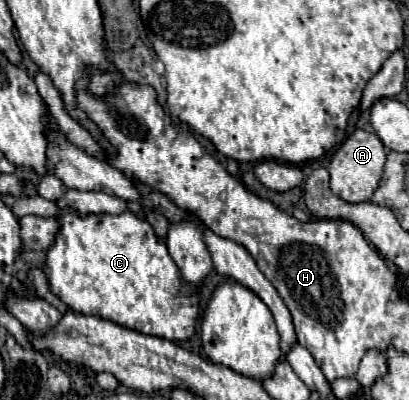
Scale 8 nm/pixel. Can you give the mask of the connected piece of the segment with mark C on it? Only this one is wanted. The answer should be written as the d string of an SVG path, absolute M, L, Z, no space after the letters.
M69 211L59 215L57 221L59 231L45 257L45 275L49 289L75 313L95 315L121 327L169 341L183 341L193 335L195 319L199 313L197 289L181 279L179 269L171 259L165 243L157 239L153 227L147 221L139 219L131 211L125 211L121 215L79 215L75 211Z

